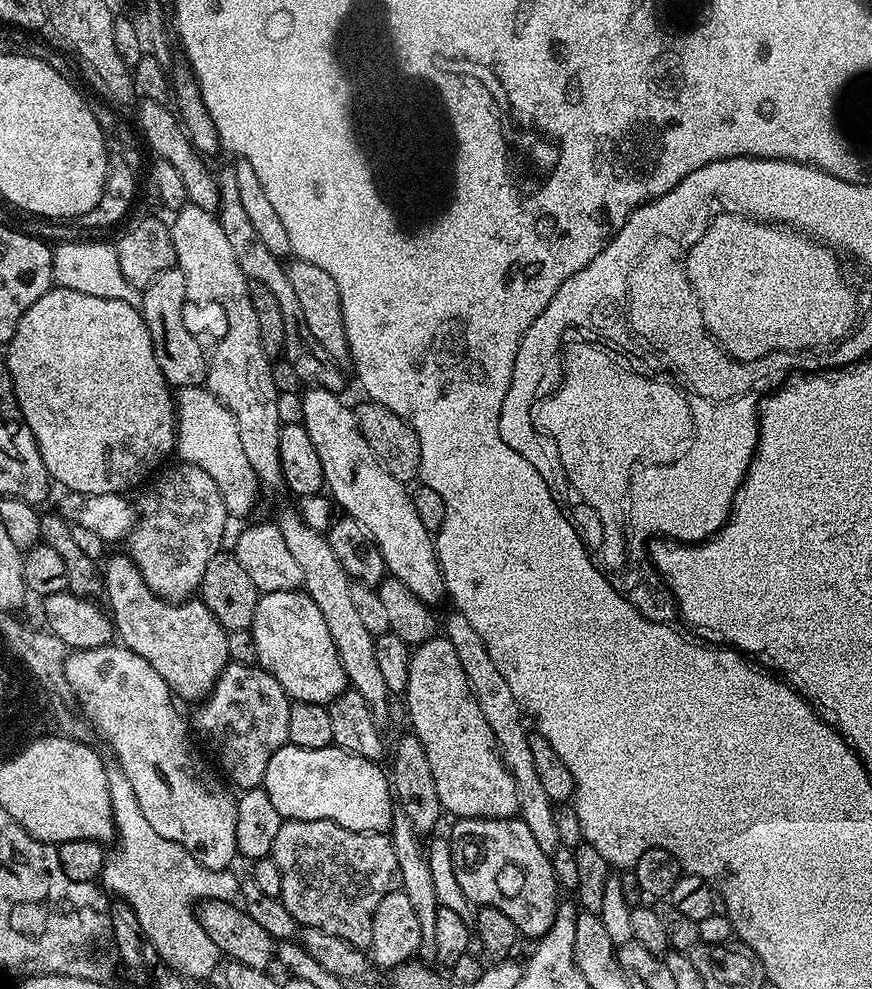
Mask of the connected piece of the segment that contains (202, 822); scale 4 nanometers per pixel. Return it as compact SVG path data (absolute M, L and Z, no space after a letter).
M116 642L69 651L64 674L88 724L97 733L100 731L112 747L120 763L119 775L130 782L146 821L163 838L184 846L203 867L231 869L232 859L238 856L237 797L231 796L229 785L196 757L188 741L189 721L180 717L177 701L162 674L146 658L138 658L138 654Z

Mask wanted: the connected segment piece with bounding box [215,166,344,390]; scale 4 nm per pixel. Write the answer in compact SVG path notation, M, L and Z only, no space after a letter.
M226 166L222 170L219 169L216 172L216 181L218 182L220 207L216 209L215 214L220 220L222 231L225 232L227 240L230 241L230 247L234 250L234 258L238 258L238 266L242 266L242 274L248 277L249 281L262 282L262 286L267 286L270 294L274 294L274 298L278 298L278 306L282 306L282 318L286 322L283 359L288 360L289 364L294 366L305 385L340 390L344 384L344 376L340 373L343 372L341 365L332 360L330 354L326 354L326 350L322 350L322 346L318 346L314 334L310 334L310 330L300 313L297 295L294 294L293 287L290 286L281 257L266 250L262 238L258 238L238 195L238 181L234 174L234 167Z

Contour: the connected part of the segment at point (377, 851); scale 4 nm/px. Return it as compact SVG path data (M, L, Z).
M284 820L278 830L278 838L274 838L274 846L272 847L270 859L272 859L278 866L278 870L282 873L282 890L279 894L280 901L284 903L286 910L290 910L290 914L296 920L297 925L317 927L318 930L325 931L326 934L336 935L338 938L344 939L347 943L352 944L358 949L371 949L372 939L374 938L372 919L374 918L374 910L378 910L378 902L382 902L382 898L386 898L386 894L401 891L398 858L394 855L391 835L383 832L355 832L354 830L346 830L329 820Z

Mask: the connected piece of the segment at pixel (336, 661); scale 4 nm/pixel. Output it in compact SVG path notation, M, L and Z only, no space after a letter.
M278 590L263 593L254 610L250 631L254 646L258 646L259 667L266 669L293 701L327 706L349 687L326 618L322 618L322 610L314 606L314 598L310 598L307 592Z

